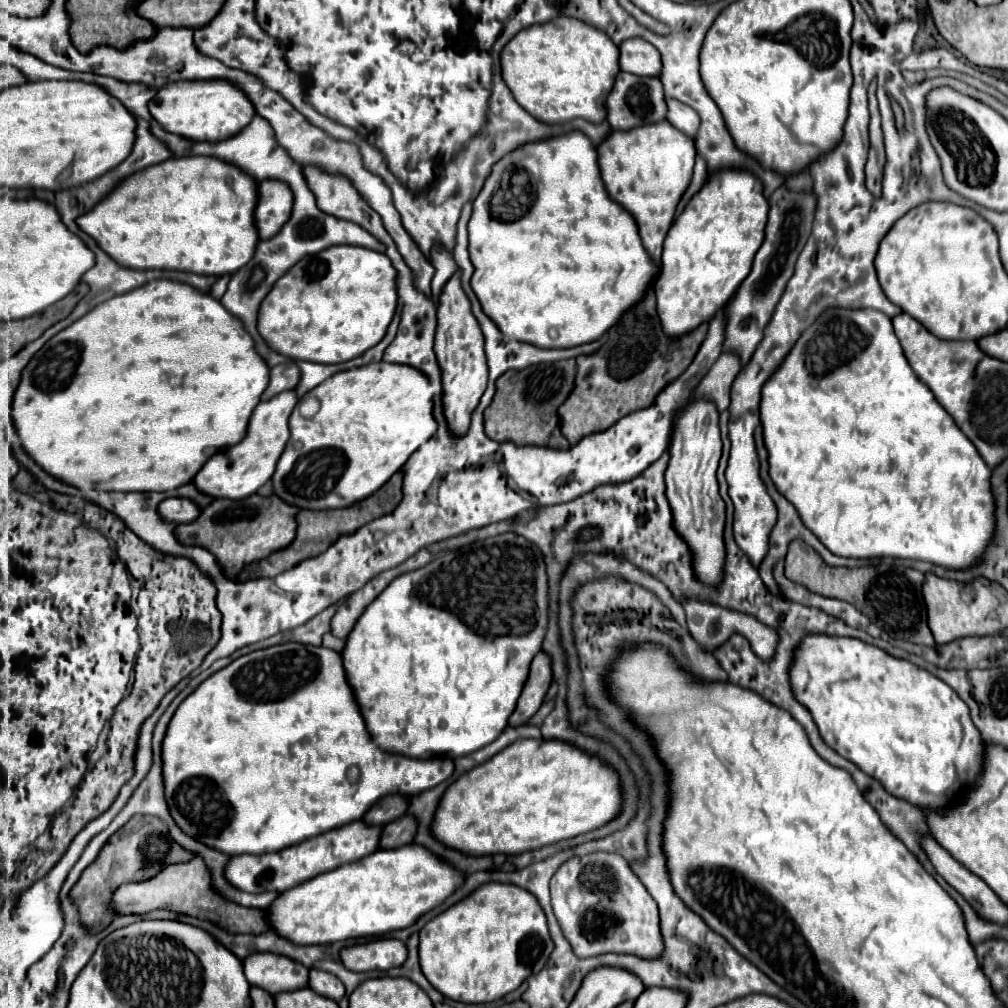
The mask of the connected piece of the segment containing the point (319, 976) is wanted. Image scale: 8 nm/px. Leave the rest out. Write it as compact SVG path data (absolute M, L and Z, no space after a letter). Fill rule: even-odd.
M312 968L310 970L310 982L308 982L308 986L314 992L318 992L320 996L332 998L336 1002L340 1002L344 998L344 984L334 974L330 974L330 972Z

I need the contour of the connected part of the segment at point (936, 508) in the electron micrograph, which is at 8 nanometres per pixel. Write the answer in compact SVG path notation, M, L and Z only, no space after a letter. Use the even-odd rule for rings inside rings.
M826 310L822 316L832 316L816 322L810 326L784 364L772 374L772 378L762 388L762 402L760 402L760 420L764 426L764 442L768 448L768 462L770 462L770 478L788 498L802 522L820 538L820 542L838 556L844 558L908 558L908 560L922 560L936 566L942 566L946 570L966 570L984 560L984 554L988 546L994 540L994 526L996 526L996 500L990 486L992 472L988 470L986 462L980 458L976 446L968 442L968 438L962 434L962 430L954 424L952 416L938 404L934 394L924 386L912 368L908 366L908 360L904 358L904 352L900 348L900 342L894 334L892 320L878 312L878 310Z

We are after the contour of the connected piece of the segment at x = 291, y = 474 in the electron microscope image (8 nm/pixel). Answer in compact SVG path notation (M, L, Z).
M372 362L334 374L310 394L320 398L320 412L314 418L302 418L298 408L292 412L290 440L272 476L274 494L298 508L334 510L368 498L436 432L436 422L432 418L432 388L428 378L410 366Z

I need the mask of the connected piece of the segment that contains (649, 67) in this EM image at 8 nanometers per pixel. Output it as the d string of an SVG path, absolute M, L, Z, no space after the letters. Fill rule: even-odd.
M630 38L628 42L620 44L620 68L636 76L660 78L662 74L660 52L642 38Z

